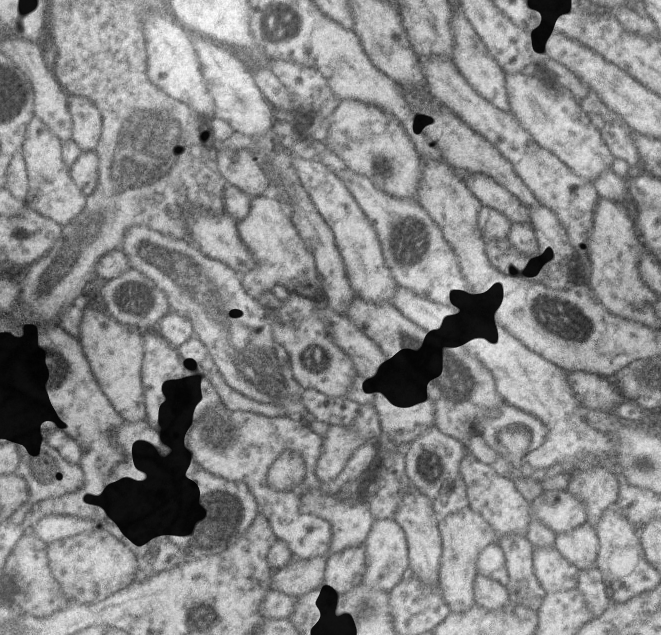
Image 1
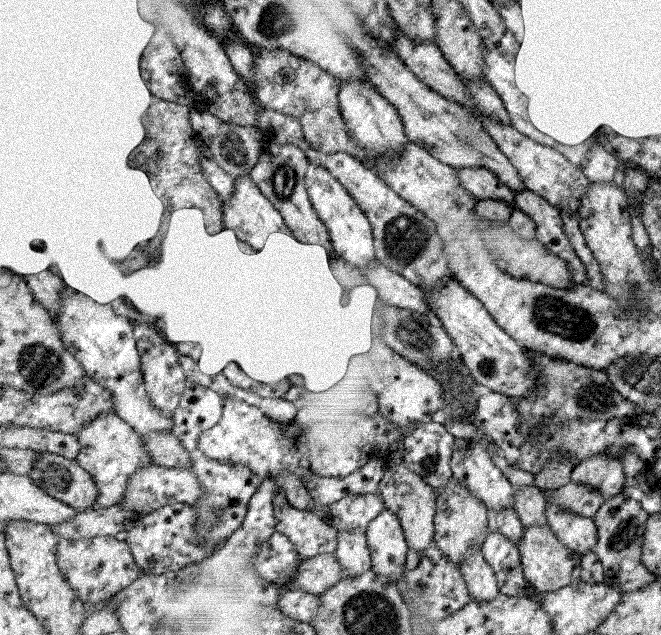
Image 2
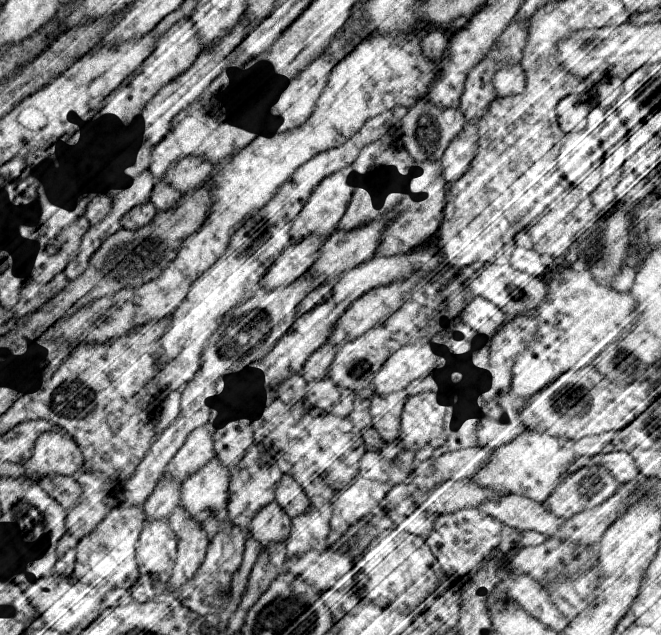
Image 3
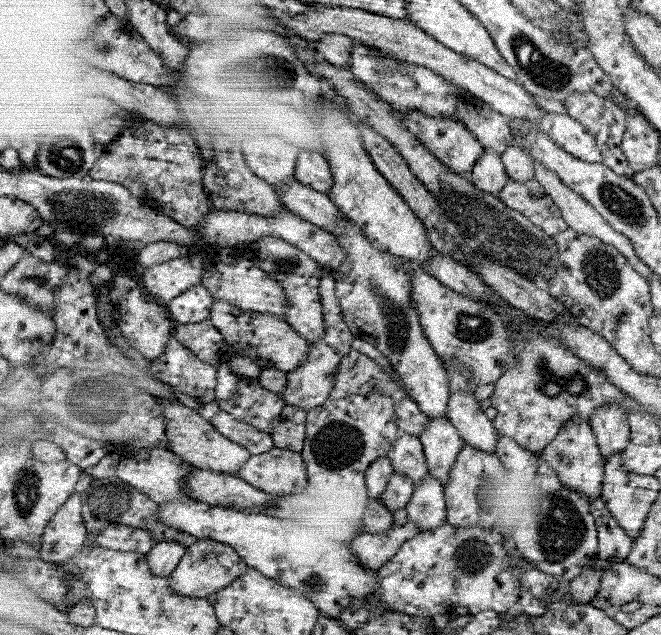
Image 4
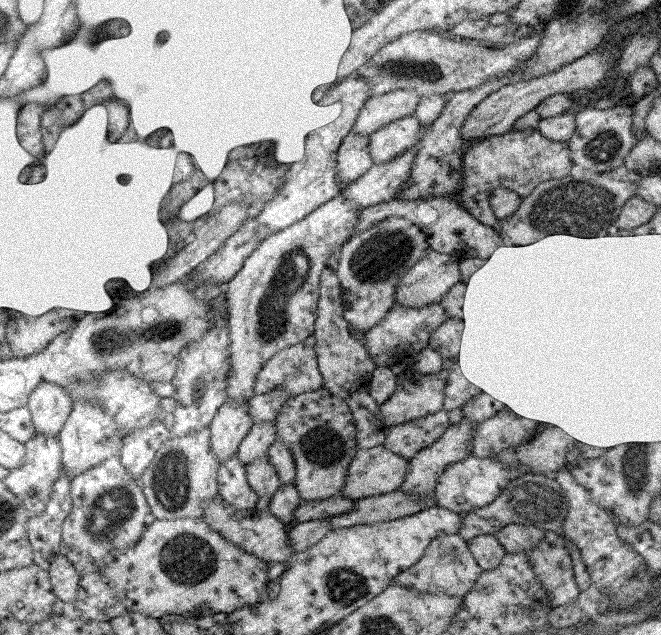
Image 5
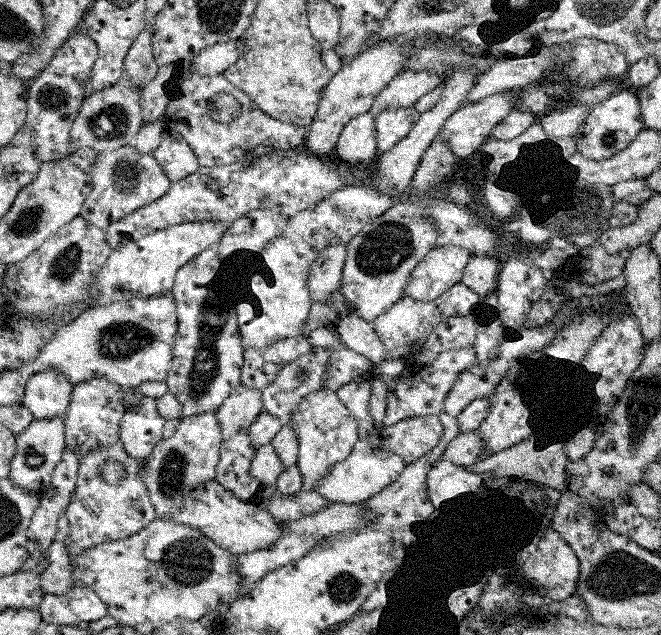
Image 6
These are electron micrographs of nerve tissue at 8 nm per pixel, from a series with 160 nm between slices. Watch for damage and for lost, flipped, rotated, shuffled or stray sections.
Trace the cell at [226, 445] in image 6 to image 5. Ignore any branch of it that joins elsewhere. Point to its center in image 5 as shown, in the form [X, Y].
[233, 489]

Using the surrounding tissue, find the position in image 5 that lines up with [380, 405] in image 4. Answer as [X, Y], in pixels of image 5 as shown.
[280, 405]

